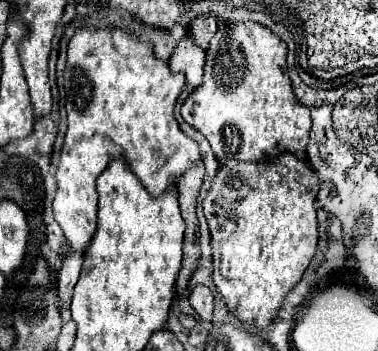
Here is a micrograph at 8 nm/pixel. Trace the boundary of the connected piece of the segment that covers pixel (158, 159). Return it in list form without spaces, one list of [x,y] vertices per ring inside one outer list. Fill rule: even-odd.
[[[79,28],[77,34],[71,38],[69,42],[69,50],[67,50],[67,68],[65,68],[65,108],[67,108],[67,134],[65,134],[65,144],[63,144],[63,150],[61,150],[61,162],[59,162],[59,170],[55,174],[57,178],[57,196],[55,196],[55,202],[53,202],[53,210],[55,210],[55,220],[61,224],[63,232],[65,232],[65,238],[71,246],[71,250],[75,252],[81,252],[85,254],[89,244],[91,244],[91,238],[97,230],[97,190],[95,190],[95,182],[99,178],[99,174],[109,166],[109,162],[113,158],[125,158],[125,162],[129,164],[129,168],[133,170],[133,174],[141,180],[141,184],[151,192],[151,196],[161,196],[165,194],[173,184],[177,184],[177,178],[181,174],[185,174],[189,168],[193,168],[199,160],[201,160],[201,154],[199,154],[199,148],[197,144],[185,136],[181,130],[179,130],[179,124],[173,116],[173,108],[177,104],[177,98],[181,94],[185,86],[185,76],[183,74],[173,74],[169,70],[169,66],[163,62],[163,60],[157,60],[153,56],[153,46],[151,44],[143,44],[139,42],[139,38],[135,36],[129,36],[125,34],[123,30],[119,28],[103,28],[103,30],[89,30],[89,28]]]

